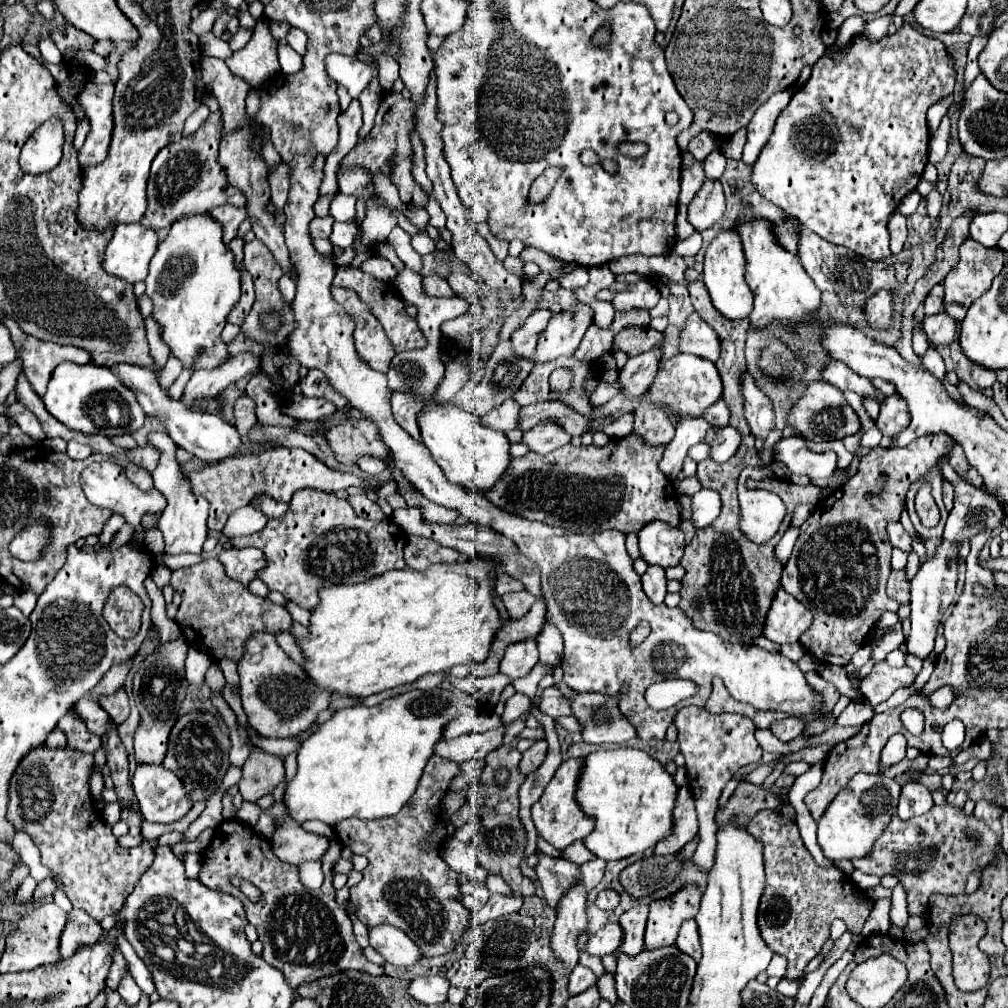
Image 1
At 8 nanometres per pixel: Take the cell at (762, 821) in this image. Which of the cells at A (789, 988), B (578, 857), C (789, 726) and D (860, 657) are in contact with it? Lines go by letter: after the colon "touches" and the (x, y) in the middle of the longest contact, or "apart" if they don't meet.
A: touches (791, 978)
B: apart
C: apart
D: apart

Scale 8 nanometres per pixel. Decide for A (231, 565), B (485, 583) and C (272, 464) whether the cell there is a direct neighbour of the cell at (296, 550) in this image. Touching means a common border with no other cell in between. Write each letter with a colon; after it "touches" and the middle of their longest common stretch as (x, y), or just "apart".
A: touches (260, 550)
B: touches (347, 583)
C: touches (310, 488)

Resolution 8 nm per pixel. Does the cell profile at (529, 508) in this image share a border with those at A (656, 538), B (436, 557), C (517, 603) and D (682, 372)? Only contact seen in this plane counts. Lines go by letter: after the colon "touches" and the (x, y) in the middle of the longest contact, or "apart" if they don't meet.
A: touches (660, 522)
B: apart
C: apart
D: touches (644, 443)

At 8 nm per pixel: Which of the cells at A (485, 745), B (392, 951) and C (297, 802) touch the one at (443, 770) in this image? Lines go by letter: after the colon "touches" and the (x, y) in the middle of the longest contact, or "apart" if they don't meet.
A: touches (446, 759)
B: touches (401, 931)
C: touches (398, 811)

